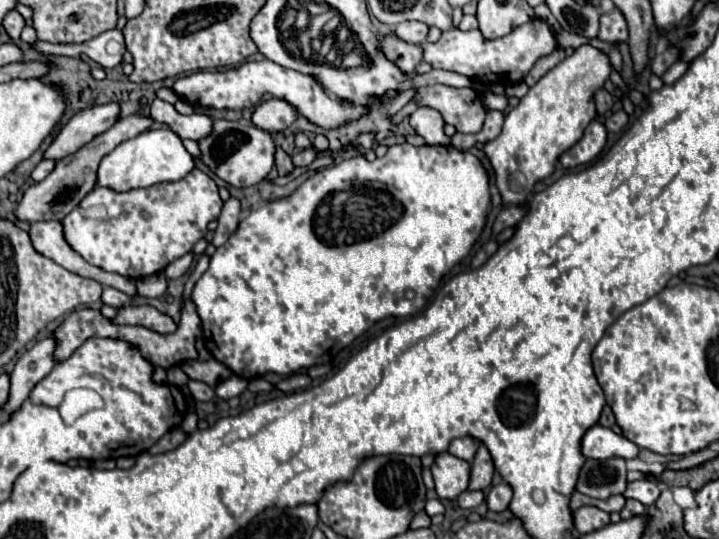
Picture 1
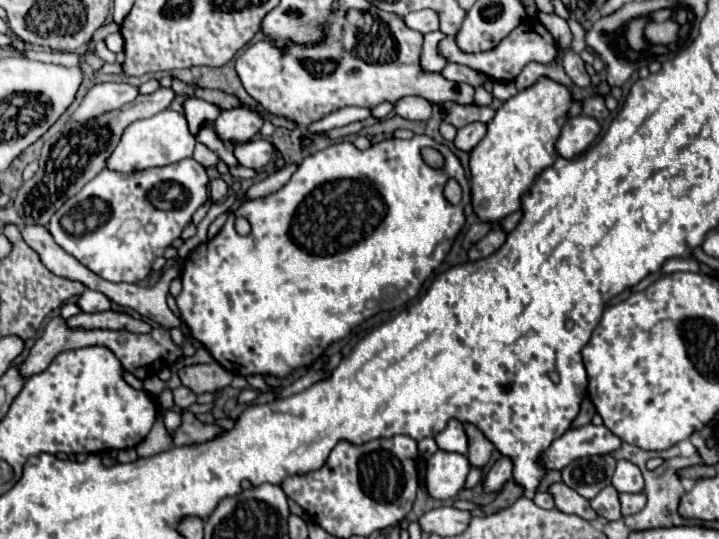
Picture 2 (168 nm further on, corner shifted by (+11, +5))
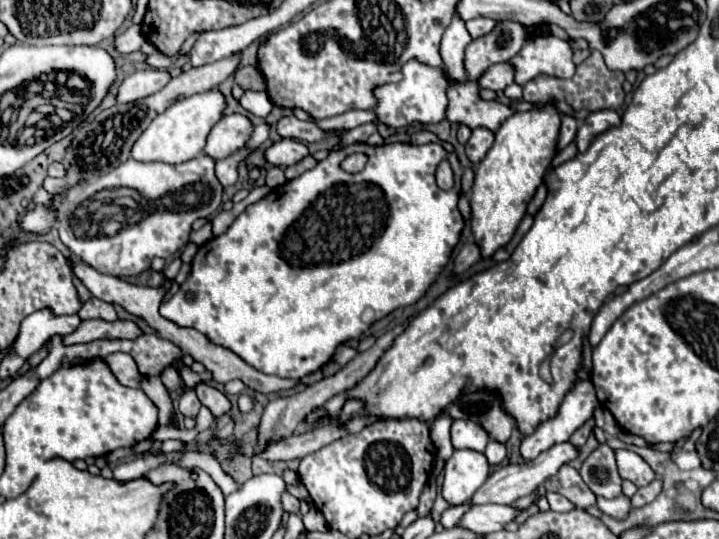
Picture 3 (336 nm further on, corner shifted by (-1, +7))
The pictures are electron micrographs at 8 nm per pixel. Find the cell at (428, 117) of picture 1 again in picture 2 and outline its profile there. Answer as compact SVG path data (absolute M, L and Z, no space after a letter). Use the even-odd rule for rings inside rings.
M404 96L394 102L394 112L406 120L428 120L432 114L432 104L422 96Z

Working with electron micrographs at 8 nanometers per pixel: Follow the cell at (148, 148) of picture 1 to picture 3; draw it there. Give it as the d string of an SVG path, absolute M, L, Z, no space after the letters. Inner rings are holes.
M208 90L204 94L194 94L190 98L174 102L168 110L158 114L152 120L152 124L140 134L132 148L132 158L140 162L166 162L166 164L180 164L196 158L204 150L212 126L222 118L224 106L226 106L224 96L218 90Z

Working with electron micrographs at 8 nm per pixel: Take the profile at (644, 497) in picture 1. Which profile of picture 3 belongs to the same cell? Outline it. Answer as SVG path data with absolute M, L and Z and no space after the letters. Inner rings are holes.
M616 450L616 462L618 462L618 472L624 480L634 482L638 488L646 486L654 480L652 468L632 450Z

